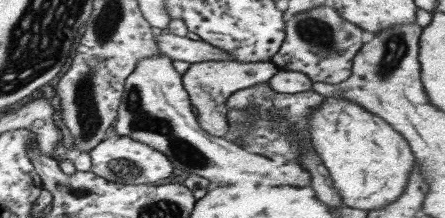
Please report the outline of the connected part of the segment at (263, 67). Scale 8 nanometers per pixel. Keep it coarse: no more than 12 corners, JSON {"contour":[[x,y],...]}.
{"contour":[[275,60],[190,64],[181,80],[200,128],[224,138],[227,99],[269,81]]}

